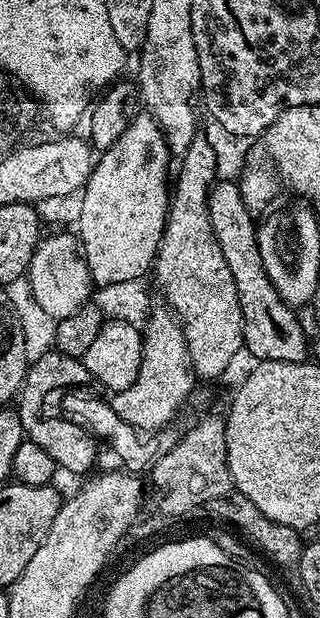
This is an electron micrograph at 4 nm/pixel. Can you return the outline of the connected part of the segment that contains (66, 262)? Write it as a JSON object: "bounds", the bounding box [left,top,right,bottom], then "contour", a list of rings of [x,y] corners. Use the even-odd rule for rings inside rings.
{"bounds":[26,232,94,321],"contour":[[[60,232],[57,236],[45,235],[36,245],[36,253],[26,273],[26,280],[32,283],[32,296],[36,304],[52,316],[53,321],[66,318],[74,314],[83,304],[89,303],[88,296],[94,291],[92,275],[88,273],[88,263],[84,261],[82,245],[75,235]]]}

